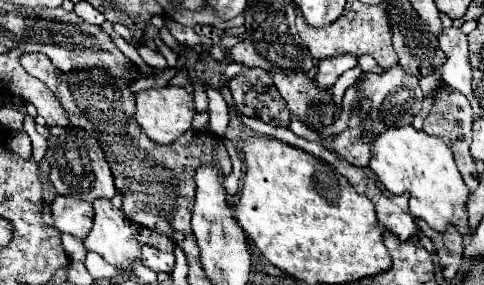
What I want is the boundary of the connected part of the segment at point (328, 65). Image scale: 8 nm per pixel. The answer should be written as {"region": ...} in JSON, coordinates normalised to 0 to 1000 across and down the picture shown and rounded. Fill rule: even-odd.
{"region":[[[702,193],[702,200],[686,200],[686,207],[665,207],[657,221],[657,256],[649,270],[653,305],[682,312],[711,249],[731,242],[731,235],[736,235],[736,200],[727,200],[727,193]]]}

